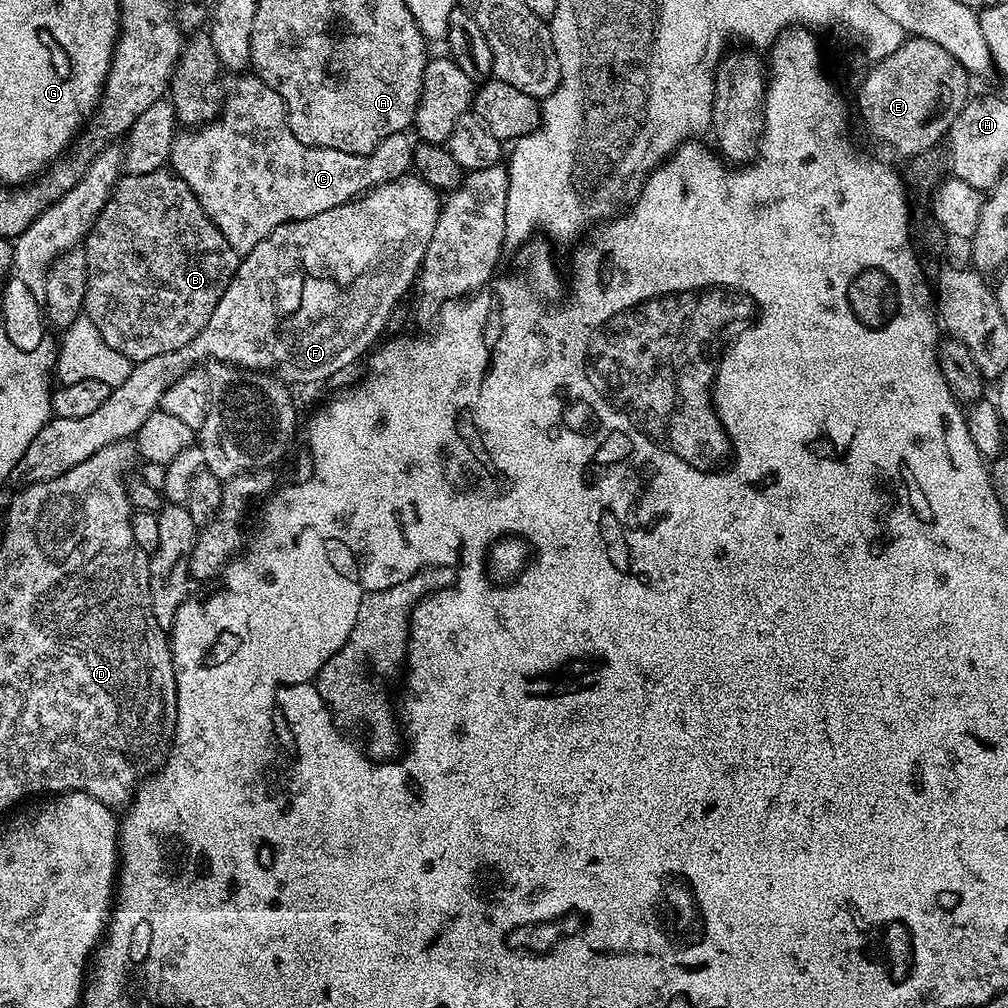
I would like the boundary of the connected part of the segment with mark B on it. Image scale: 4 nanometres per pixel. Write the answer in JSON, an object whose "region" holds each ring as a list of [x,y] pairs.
{"region":[[[171,170],[138,174],[137,176],[121,175],[115,190],[110,194],[106,204],[102,206],[102,212],[98,214],[94,226],[83,241],[82,247],[88,263],[83,315],[88,316],[91,322],[94,322],[106,345],[125,355],[132,362],[139,362],[146,358],[158,358],[158,354],[170,354],[174,350],[186,346],[186,342],[190,342],[190,338],[197,336],[206,326],[206,322],[210,322],[210,314],[214,314],[214,306],[218,306],[222,294],[226,294],[226,286],[230,286],[242,259],[241,253],[233,250],[230,242],[226,242],[222,230],[218,230],[218,226],[214,226],[214,222],[206,214],[206,210],[202,210],[202,202],[198,202],[194,190],[190,190],[190,186],[186,186],[186,182],[182,182],[182,178]]]}

